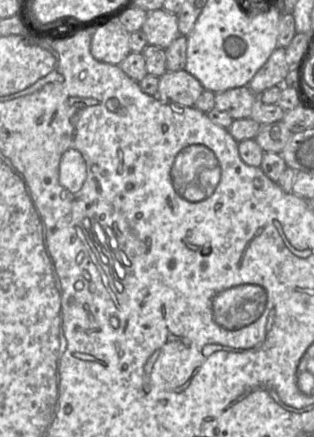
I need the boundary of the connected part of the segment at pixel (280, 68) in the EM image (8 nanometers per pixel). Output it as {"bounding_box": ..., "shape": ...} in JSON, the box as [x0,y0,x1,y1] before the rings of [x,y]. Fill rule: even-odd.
{"bounding_box":[247,46,290,96],"shape":[[[278,46],[247,86],[257,96],[273,86],[278,86],[282,90],[289,71],[290,66],[286,61],[285,48]]]}

